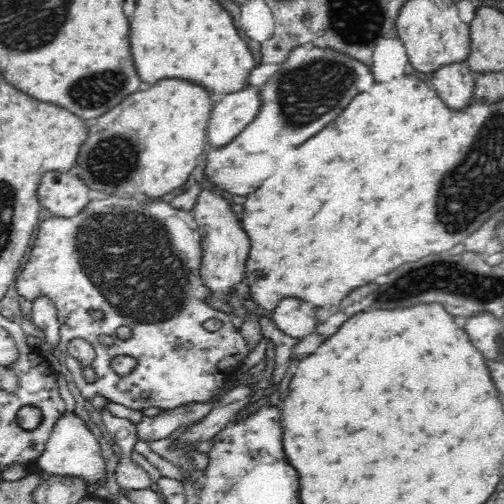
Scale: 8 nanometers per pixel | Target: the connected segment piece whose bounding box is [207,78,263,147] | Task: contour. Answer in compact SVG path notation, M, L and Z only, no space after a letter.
M248 82L242 90L227 92L215 101L208 126L208 142L221 147L229 143L247 124L250 124L262 110L260 84Z

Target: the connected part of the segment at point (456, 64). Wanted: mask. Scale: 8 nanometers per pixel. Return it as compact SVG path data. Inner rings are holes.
M464 59L442 63L430 71L431 87L450 107L463 107L474 91L474 69Z

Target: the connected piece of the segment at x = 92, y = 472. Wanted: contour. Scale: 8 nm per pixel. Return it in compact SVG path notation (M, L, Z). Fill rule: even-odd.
M65 410L60 413L52 430L44 452L37 458L38 468L58 475L74 478L88 478L92 484L102 485L105 482L105 463L100 455L100 442L96 434L88 428L86 420L75 411Z

